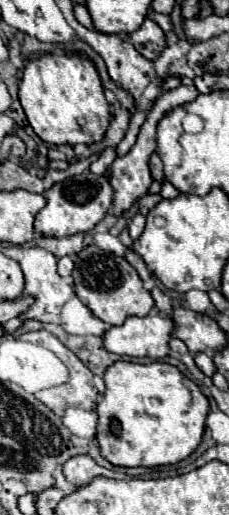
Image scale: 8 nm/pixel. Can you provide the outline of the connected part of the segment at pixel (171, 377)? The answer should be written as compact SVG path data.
M115 362L105 372L107 390L101 398L97 412L97 440L101 456L113 466L165 466L185 460L201 442L205 430L205 418L209 412L209 400L199 386L189 380L179 368L163 362L137 364Z

